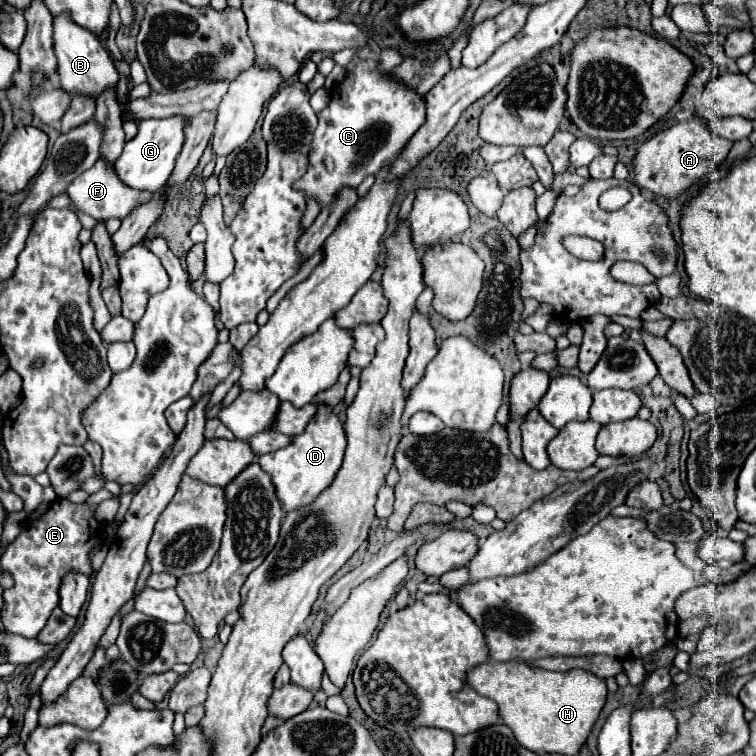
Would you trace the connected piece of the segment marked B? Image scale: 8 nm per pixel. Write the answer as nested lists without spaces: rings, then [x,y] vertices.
[[[57,15],[53,19],[53,47],[57,55],[57,75],[61,79],[61,87],[69,93],[81,93],[81,95],[99,95],[107,87],[115,87],[119,73],[109,59],[107,51],[101,47],[95,33],[91,33],[85,27],[77,27],[77,23],[65,15]]]

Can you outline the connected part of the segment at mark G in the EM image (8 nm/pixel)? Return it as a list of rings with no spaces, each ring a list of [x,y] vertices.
[[[175,115],[169,119],[145,119],[139,123],[139,133],[125,143],[121,157],[117,159],[117,175],[129,183],[129,187],[159,191],[175,167],[175,159],[185,143],[187,117]]]

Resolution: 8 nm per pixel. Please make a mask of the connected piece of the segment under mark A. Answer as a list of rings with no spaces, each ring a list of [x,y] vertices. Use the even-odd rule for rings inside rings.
[[[687,121],[687,123],[677,123],[645,143],[641,143],[635,151],[633,157],[633,171],[635,171],[635,183],[639,187],[663,195],[663,197],[675,197],[679,191],[689,189],[691,185],[705,183],[711,173],[713,173],[713,163],[711,161],[725,161],[729,155],[729,149],[733,147],[731,141],[715,137],[707,123],[703,121]]]

